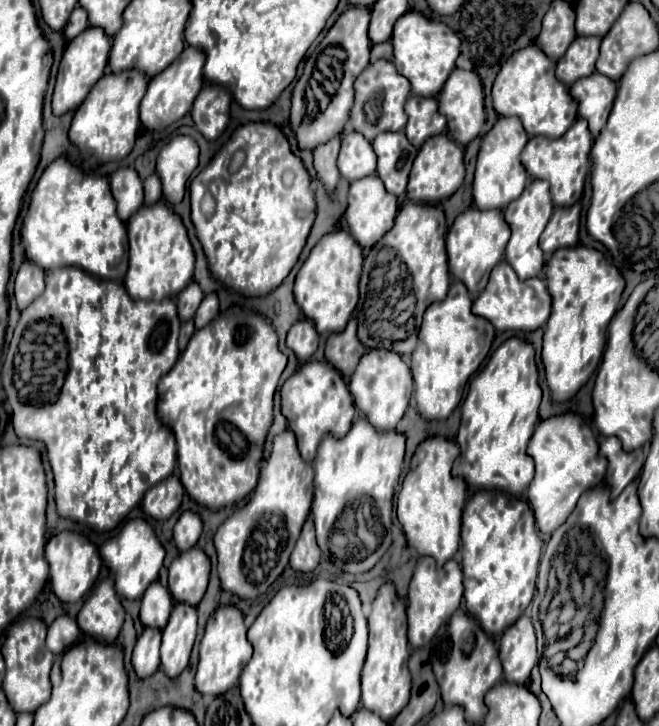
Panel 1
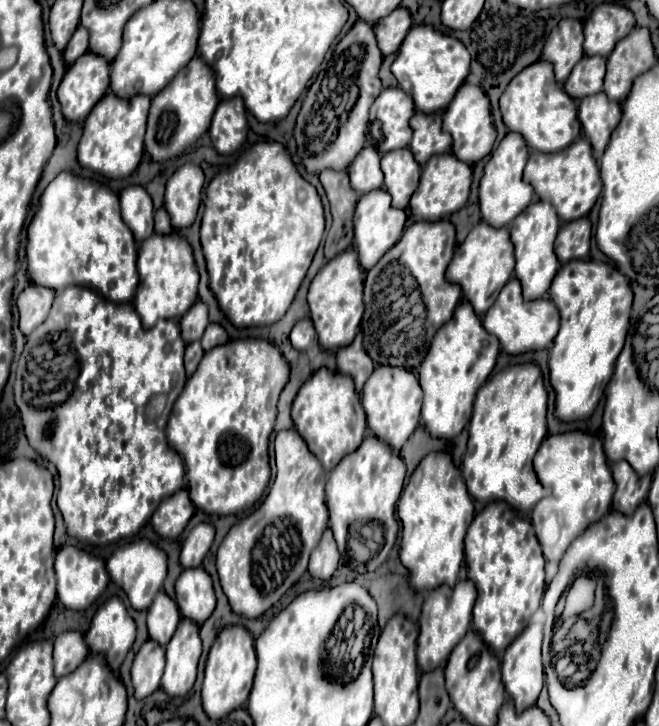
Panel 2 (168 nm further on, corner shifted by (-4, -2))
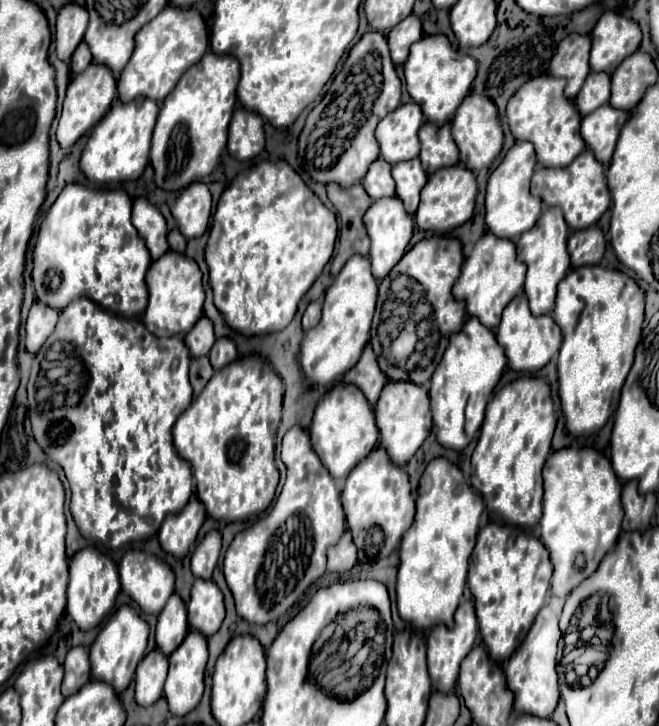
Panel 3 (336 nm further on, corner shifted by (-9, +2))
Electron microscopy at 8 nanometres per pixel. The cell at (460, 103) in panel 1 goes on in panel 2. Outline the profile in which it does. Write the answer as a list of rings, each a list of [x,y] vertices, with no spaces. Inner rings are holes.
[[[462,84],[460,92],[456,92],[452,104],[444,112],[444,132],[452,136],[452,154],[466,162],[466,164],[476,164],[484,156],[492,152],[494,140],[496,140],[496,130],[492,124],[492,114],[490,114],[490,100],[484,94],[480,86],[474,84]]]

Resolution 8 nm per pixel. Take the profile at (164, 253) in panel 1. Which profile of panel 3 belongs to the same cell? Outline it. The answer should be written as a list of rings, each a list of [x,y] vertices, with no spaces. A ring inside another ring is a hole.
[[[165,252],[161,260],[155,260],[145,276],[149,288],[149,304],[141,316],[141,322],[153,332],[157,338],[173,336],[173,334],[187,334],[191,326],[203,316],[203,284],[201,284],[201,270],[195,260],[187,258],[181,252]]]

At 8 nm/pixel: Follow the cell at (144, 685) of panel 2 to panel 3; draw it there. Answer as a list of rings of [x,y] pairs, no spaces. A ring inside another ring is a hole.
[[[151,650],[137,666],[135,676],[135,700],[141,706],[151,706],[163,696],[163,684],[167,678],[167,656],[161,650]]]

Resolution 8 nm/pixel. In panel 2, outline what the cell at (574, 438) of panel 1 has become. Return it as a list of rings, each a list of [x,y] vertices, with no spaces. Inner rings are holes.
[[[584,432],[548,436],[536,454],[534,472],[546,494],[532,510],[532,526],[546,560],[558,566],[568,546],[610,512],[616,484],[602,448],[602,440]]]

